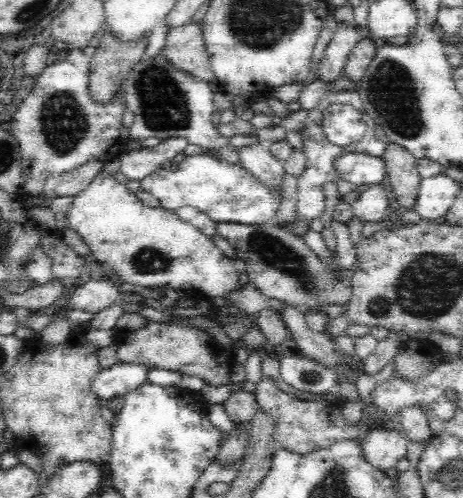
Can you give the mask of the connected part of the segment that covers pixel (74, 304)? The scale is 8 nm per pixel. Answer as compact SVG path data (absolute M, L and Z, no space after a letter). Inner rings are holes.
M90 280L78 284L67 293L71 308L90 314L102 312L122 297L118 286L112 280Z

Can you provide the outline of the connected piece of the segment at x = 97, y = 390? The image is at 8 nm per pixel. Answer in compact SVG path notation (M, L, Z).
M117 362L102 369L91 384L91 391L99 398L112 400L140 388L148 380L148 371L143 364Z

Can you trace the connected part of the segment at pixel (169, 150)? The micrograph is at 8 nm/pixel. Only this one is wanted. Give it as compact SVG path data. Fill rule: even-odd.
M172 137L153 147L125 151L118 158L121 164L119 170L128 180L141 181L158 167L170 165L171 160L182 154L188 144L188 139Z

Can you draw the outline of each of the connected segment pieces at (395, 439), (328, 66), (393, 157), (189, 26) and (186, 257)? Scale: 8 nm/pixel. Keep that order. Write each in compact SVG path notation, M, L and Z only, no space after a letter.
M375 427L362 440L362 451L370 465L394 474L396 464L407 454L409 441L406 432L396 428Z
M338 22L336 34L328 42L324 56L317 66L317 79L322 82L334 82L343 72L344 65L354 45L363 37L361 28L357 25L347 25Z
M388 143L381 159L384 161L392 190L396 193L397 209L403 212L414 210L422 180L416 168L418 160L396 143Z
M190 20L182 26L172 27L164 41L161 53L174 68L214 84L200 22Z
M103 170L75 197L72 207L67 218L68 228L76 231L88 245L91 263L99 261L106 265L118 273L124 283L137 284L144 288L166 286L175 291L189 292L208 299L216 296L226 297L238 286L240 274L234 268L234 259L225 256L212 239L192 224L180 220L174 211L144 206L125 184L118 183L112 175Z

